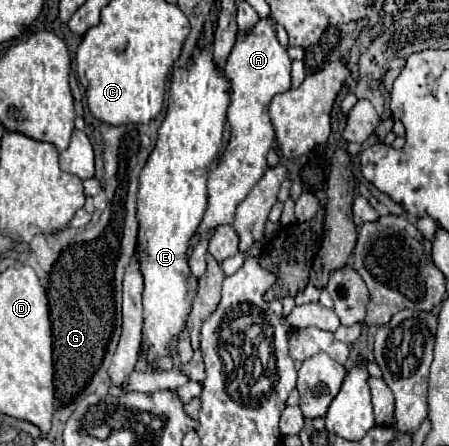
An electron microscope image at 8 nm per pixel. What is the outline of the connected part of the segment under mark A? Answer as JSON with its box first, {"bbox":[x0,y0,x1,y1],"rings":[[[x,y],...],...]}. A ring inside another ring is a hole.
{"bbox":[190,16,290,250],"rings":[[[272,16],[260,18],[246,32],[238,30],[234,48],[224,66],[224,76],[230,82],[230,88],[228,88],[230,142],[220,162],[208,176],[208,208],[198,228],[198,234],[192,238],[190,250],[198,242],[200,232],[204,232],[206,228],[218,228],[222,224],[234,222],[236,206],[246,198],[246,194],[254,188],[254,184],[266,172],[266,154],[276,138],[270,116],[268,116],[268,106],[274,94],[290,90],[290,58],[288,58],[286,48],[276,38]]]}

